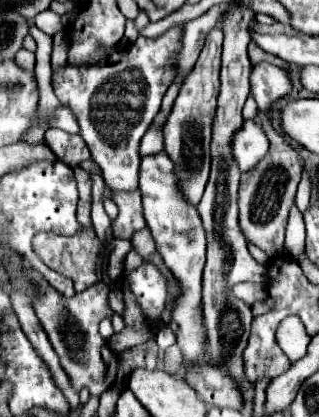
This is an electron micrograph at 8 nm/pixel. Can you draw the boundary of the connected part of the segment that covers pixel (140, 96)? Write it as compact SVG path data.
M182 25L168 29L160 37L138 37L132 47L128 45L112 53L98 65L64 65L52 73L54 95L78 117L80 135L92 159L100 165L110 189L138 189L140 139L158 115L162 97L174 81L174 49L178 49L178 37L182 37Z

